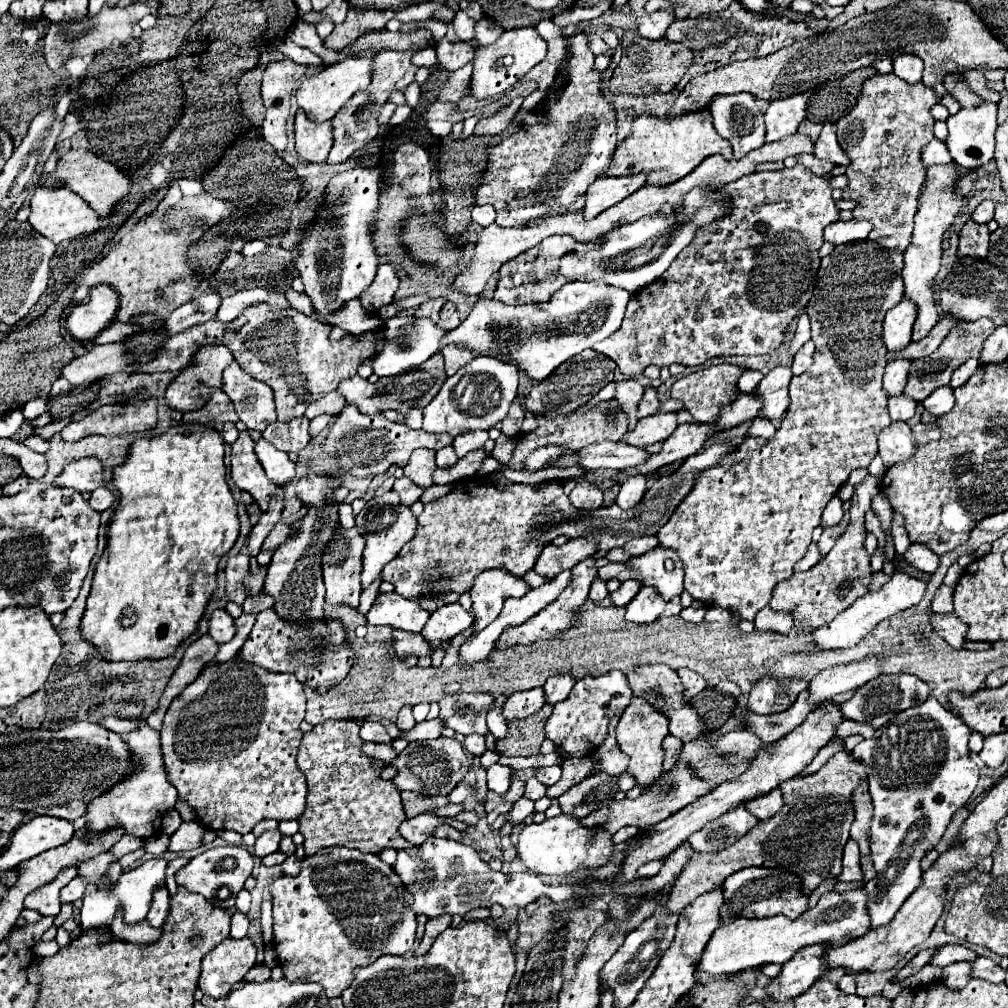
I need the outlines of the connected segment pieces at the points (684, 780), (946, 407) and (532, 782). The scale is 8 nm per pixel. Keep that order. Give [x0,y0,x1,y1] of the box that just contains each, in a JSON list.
[[583,764,709,834],[921,386,955,418],[524,777,546,801]]

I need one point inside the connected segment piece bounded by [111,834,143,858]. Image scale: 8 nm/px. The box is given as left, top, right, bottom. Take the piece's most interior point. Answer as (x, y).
(127, 844)

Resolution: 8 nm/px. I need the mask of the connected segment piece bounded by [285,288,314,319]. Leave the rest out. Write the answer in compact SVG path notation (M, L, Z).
M287 288L285 290L285 297L292 307L314 319L312 302L306 294L300 294L292 288Z

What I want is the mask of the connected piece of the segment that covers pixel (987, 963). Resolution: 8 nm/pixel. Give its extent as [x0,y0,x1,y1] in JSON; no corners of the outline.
[971,956,1005,982]

